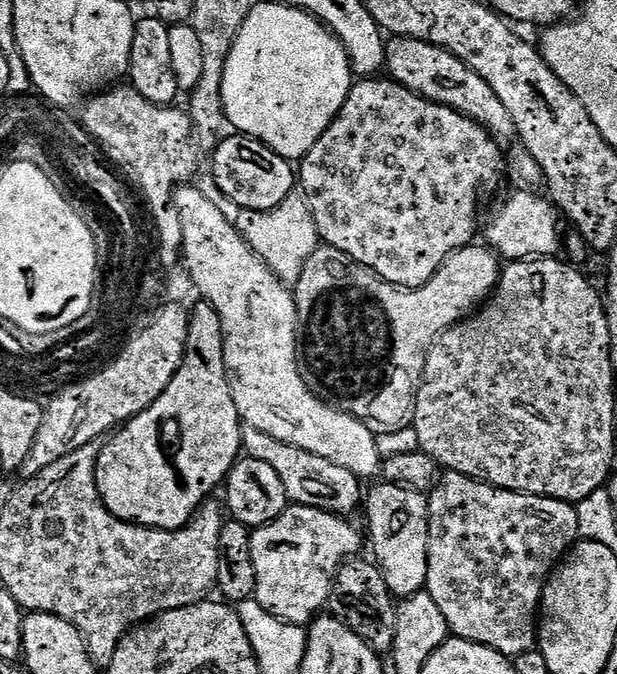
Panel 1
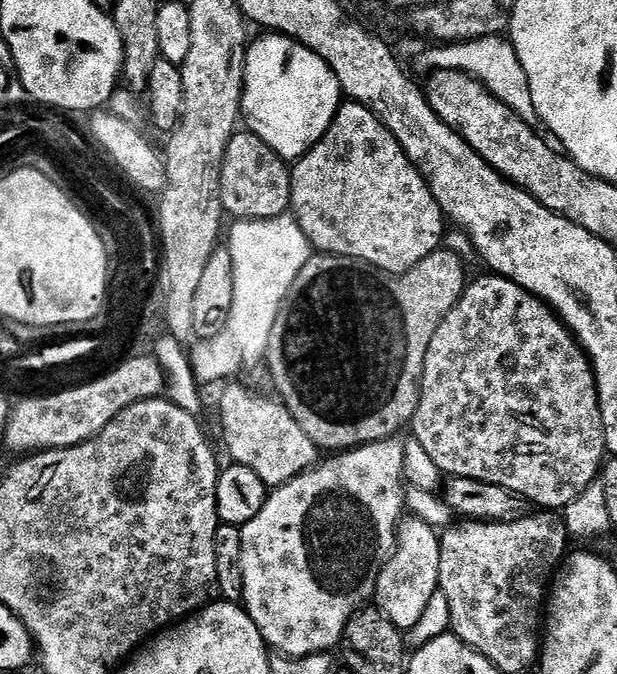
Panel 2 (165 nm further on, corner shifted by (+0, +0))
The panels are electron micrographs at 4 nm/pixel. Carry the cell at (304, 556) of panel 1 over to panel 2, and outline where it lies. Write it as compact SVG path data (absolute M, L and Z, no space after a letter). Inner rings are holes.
M387 438L376 440L369 444L362 444L359 448L341 451L333 460L317 463L316 467L296 476L290 482L279 485L269 495L268 501L258 510L258 514L241 528L242 542L242 578L244 579L244 597L242 607L248 617L258 626L264 643L269 649L275 650L279 655L289 658L302 656L319 656L331 653L336 643L344 640L344 631L355 612L360 611L375 597L376 583L384 564L391 559L396 550L397 532L400 522L406 516L406 460L404 464L404 444L400 438Z

